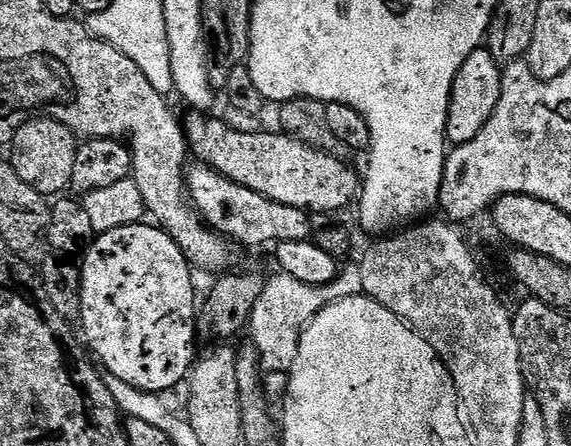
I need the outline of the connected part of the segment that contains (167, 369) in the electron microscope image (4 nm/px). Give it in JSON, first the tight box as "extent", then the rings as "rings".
{"extent":[79,221,199,393],"rings":[[[142,221],[135,225],[127,225],[119,229],[111,229],[110,231],[100,232],[96,236],[97,239],[84,252],[85,260],[79,263],[81,275],[81,301],[82,315],[79,322],[80,329],[85,330],[85,339],[89,342],[88,350],[97,354],[96,362],[109,370],[108,374],[114,379],[123,381],[127,385],[137,387],[141,391],[151,391],[154,393],[162,393],[161,391],[169,391],[177,382],[184,380],[189,374],[189,368],[195,362],[195,354],[193,355],[193,338],[198,338],[197,316],[199,314],[199,299],[193,296],[193,275],[189,262],[185,259],[185,254],[175,245],[173,238],[162,231],[156,225],[150,225],[148,222]]]}

